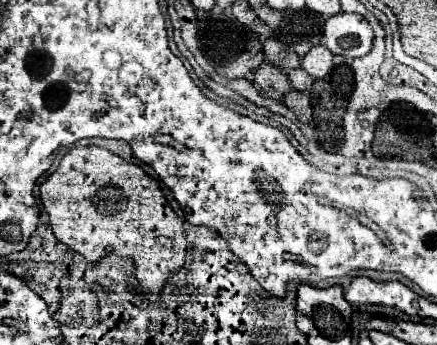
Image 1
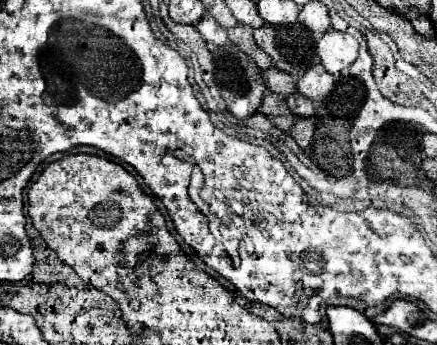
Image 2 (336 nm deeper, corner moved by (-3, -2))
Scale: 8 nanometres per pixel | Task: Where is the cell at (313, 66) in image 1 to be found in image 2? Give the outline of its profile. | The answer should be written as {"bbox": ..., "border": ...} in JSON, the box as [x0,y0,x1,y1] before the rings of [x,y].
{"bbox":[298,65,334,103],"border":[[[322,65],[310,67],[298,81],[298,93],[312,99],[314,103],[322,103],[332,89],[334,89],[334,77],[326,73]]]}

